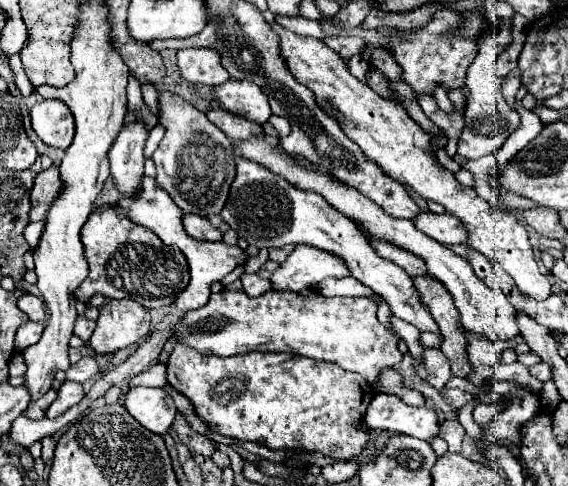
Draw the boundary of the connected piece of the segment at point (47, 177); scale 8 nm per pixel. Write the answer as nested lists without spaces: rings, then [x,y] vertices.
[[[51,166],[49,170],[41,170],[37,174],[35,186],[31,190],[31,222],[45,218],[47,210],[53,206],[61,190],[63,190],[63,180],[59,178],[57,166]]]

